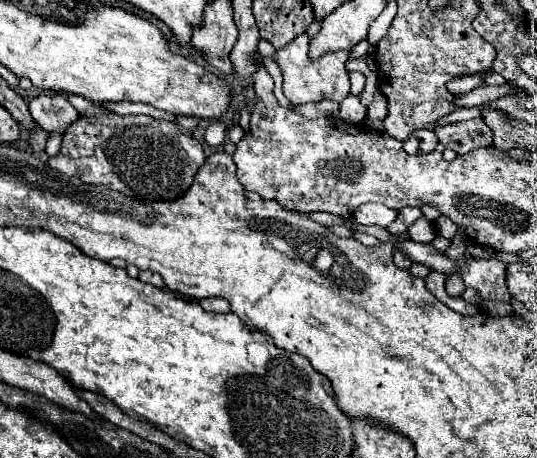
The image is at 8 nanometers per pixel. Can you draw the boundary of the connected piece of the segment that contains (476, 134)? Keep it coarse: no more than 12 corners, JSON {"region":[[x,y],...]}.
{"region":[[481,117],[437,127],[439,143],[459,155],[491,147]]}

